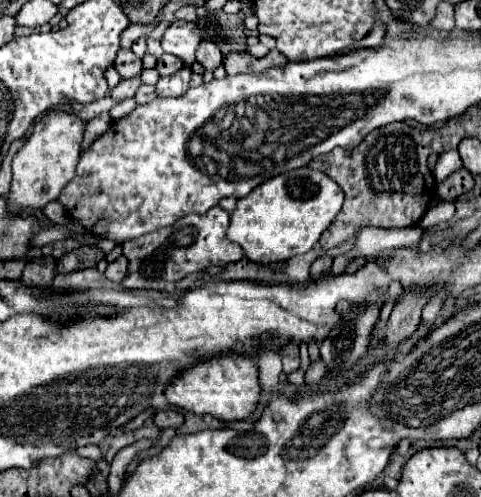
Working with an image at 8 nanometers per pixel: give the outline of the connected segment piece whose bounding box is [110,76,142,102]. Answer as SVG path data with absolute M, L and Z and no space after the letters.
M136 76L136 78L128 78L128 80L120 80L120 84L116 88L110 90L110 96L116 100L116 102L122 102L126 98L132 98L138 90L138 86L142 84L142 80Z

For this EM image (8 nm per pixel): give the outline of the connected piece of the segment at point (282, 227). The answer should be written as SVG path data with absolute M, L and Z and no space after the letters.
M308 166L296 172L284 172L276 180L266 180L260 188L254 188L248 196L240 198L236 210L230 216L228 240L242 246L244 254L252 262L274 264L288 260L296 254L308 252L332 224L344 202L342 188L324 172Z

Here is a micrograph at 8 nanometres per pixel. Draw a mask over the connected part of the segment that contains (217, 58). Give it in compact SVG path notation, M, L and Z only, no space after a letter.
M202 42L200 48L196 50L196 62L200 62L206 70L218 68L222 64L222 56L220 56L220 50L216 48L216 44Z

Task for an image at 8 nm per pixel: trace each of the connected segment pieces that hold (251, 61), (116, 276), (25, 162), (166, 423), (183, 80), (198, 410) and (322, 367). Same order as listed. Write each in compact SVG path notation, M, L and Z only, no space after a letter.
M234 52L226 56L224 68L228 76L236 76L240 72L260 72L266 68L266 58L254 58L248 52Z
M120 256L118 260L114 260L114 262L110 262L110 264L108 264L108 268L106 268L104 276L106 276L108 280L122 282L122 278L126 276L126 268L128 268L128 260L126 260L126 256Z
M50 110L44 114L44 118L34 126L26 144L12 160L12 182L6 194L10 216L20 216L20 212L26 208L42 210L48 202L54 202L60 196L62 188L76 176L82 132L84 122L72 112Z
M160 410L156 416L154 416L154 424L160 428L160 430L166 430L166 428L178 428L182 426L184 422L184 416L178 412L178 410Z
M182 68L180 72L172 74L172 76L164 76L158 80L156 84L156 92L160 98L168 98L168 96L182 96L188 90L188 82L190 82L190 68Z
M234 354L218 356L210 362L196 364L192 370L184 372L166 388L166 398L178 408L190 410L194 414L212 414L222 422L244 420L254 414L260 398L260 382L258 382L258 366L254 360L240 358Z
M318 360L318 362L310 364L310 368L306 370L304 380L306 380L306 384L308 384L308 386L318 386L318 384L320 384L320 380L324 378L324 374L326 374L326 364L324 364L322 360Z

